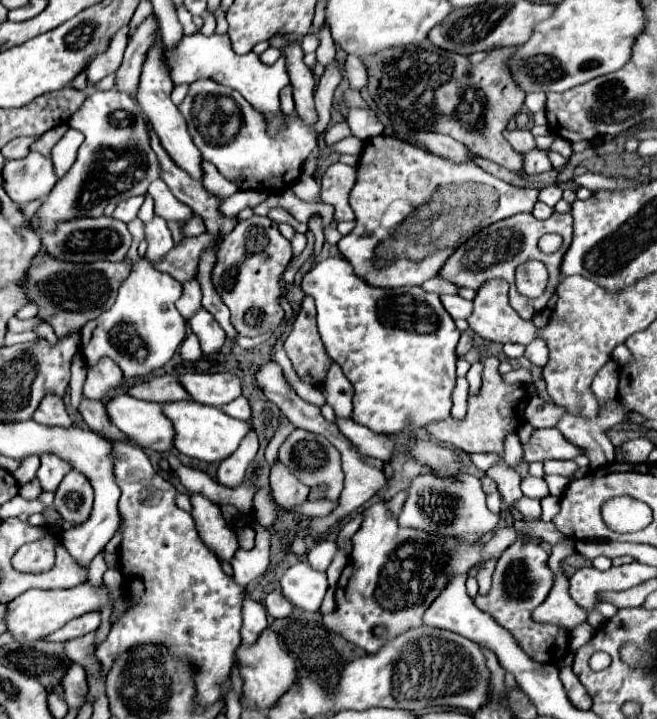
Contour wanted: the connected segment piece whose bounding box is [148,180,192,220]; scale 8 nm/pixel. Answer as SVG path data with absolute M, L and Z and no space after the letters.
M162 180L152 182L150 188L148 188L148 194L154 198L156 216L160 216L164 220L166 218L180 218L180 220L190 220L192 218L192 210L188 210L188 206L178 202Z

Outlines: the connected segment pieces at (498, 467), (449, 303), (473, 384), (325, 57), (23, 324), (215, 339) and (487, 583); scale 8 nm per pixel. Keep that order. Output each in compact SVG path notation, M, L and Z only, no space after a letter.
M500 460L498 464L492 466L490 470L490 476L496 480L498 488L500 488L500 494L504 496L504 502L508 504L508 510L514 514L516 520L520 520L520 512L514 510L514 500L522 496L522 490L520 490L520 476L518 472L514 472L514 468L510 468L504 460Z
M442 296L442 304L444 304L444 308L450 312L450 316L454 320L468 318L472 314L472 308L474 308L470 300L464 300L460 296Z
M480 362L473 363L466 375L469 383L469 395L476 395L481 388L482 364Z
M320 38L320 46L316 50L318 62L322 62L326 66L326 62L332 62L332 58L336 56L336 48L334 48L334 40L332 38Z
M12 318L12 322L8 322L8 328L12 332L28 332L28 330L34 330L40 322L44 322L42 318L30 318L30 320L20 320L20 318Z
M200 310L200 314L194 314L192 316L190 326L192 326L192 332L200 338L202 352L206 356L208 354L214 354L214 352L220 352L220 348L224 346L226 334L218 326L218 322L212 318L212 314L208 314L206 310Z
M490 560L490 562L486 562L486 564L480 566L478 576L476 576L478 586L480 586L480 592L478 592L478 594L488 594L488 592L490 592L490 586L492 586L492 572L494 572L494 562L496 562L496 560Z

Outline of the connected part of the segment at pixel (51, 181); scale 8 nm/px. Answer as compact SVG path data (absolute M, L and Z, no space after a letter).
M30 152L22 160L6 160L2 168L4 190L16 204L28 204L32 200L42 200L56 184L56 174L50 158L44 158L40 152Z

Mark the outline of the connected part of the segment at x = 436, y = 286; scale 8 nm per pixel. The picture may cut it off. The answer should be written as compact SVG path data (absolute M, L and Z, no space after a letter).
M432 278L432 280L424 282L422 288L428 292L436 292L436 294L458 294L458 286L444 278Z

